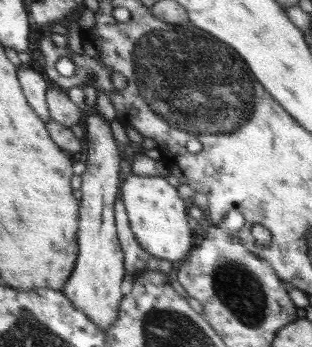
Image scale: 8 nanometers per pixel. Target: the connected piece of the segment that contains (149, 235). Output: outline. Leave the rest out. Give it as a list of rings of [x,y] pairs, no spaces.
[[[128,174],[122,183],[122,202],[129,218],[131,230],[141,246],[151,255],[167,261],[185,260],[192,246],[192,230],[188,228],[186,204],[176,188],[164,177]]]

